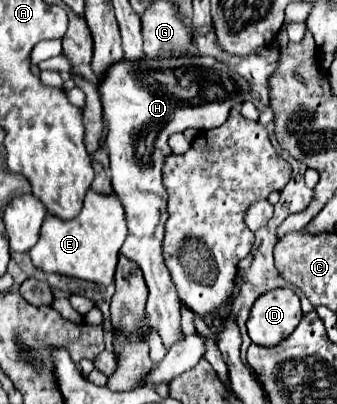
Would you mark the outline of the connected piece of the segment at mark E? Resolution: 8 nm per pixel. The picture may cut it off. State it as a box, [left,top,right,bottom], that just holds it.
[30,190,126,286]

